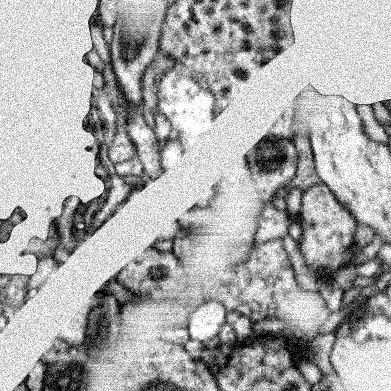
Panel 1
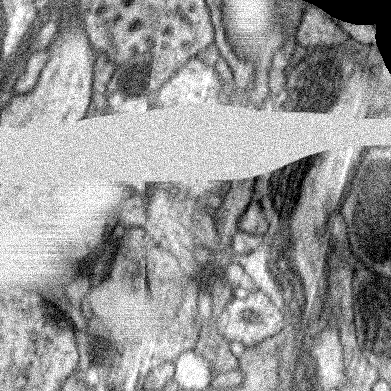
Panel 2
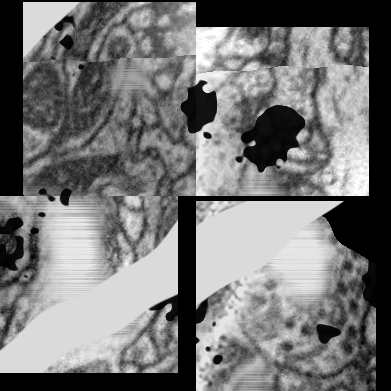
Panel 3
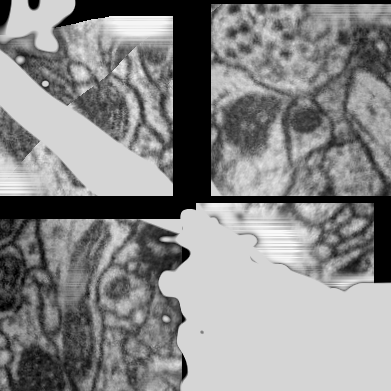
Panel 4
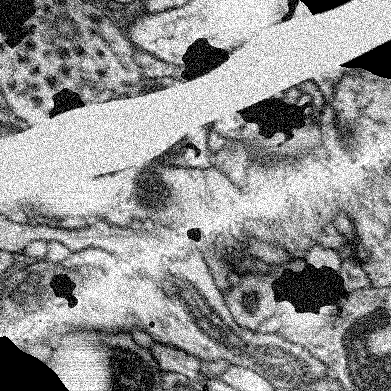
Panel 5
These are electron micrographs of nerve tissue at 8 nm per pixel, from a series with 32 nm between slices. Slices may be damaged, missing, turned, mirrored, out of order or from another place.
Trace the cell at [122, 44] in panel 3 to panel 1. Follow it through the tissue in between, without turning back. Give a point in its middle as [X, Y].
[160, 275]

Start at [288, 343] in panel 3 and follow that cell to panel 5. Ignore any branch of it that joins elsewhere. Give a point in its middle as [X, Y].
[42, 72]

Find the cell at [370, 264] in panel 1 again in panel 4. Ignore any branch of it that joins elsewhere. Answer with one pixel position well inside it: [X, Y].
[356, 226]

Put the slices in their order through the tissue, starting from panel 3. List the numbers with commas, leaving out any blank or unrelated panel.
3, 4, 5, 2, 1

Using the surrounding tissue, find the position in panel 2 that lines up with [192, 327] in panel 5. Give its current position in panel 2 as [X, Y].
[304, 276]

